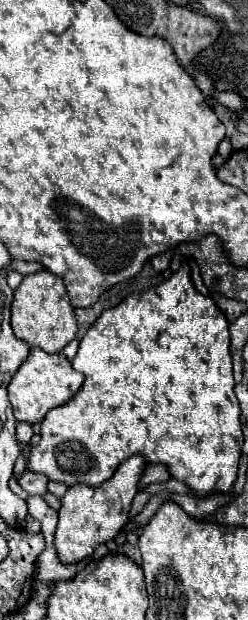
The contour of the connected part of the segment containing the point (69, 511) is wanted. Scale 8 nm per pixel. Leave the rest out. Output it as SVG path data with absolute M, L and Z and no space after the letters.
M137 455L137 457L129 457L127 461L123 461L113 473L113 477L107 479L97 489L81 485L81 483L67 489L65 497L61 499L59 523L57 523L57 533L55 533L55 549L57 549L57 557L61 563L69 565L69 563L79 563L91 557L93 551L101 543L111 541L121 531L121 527L129 519L131 501L137 495L137 483L143 471L145 471L145 461L143 457Z

